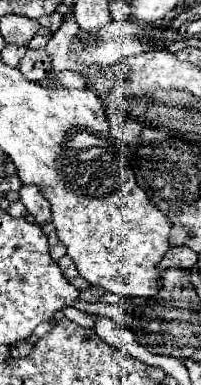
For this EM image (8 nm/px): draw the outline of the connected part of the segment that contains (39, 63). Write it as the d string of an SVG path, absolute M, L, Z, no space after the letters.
M27 50L27 54L23 56L19 64L19 70L27 80L39 82L51 72L49 56L45 54L45 50Z

